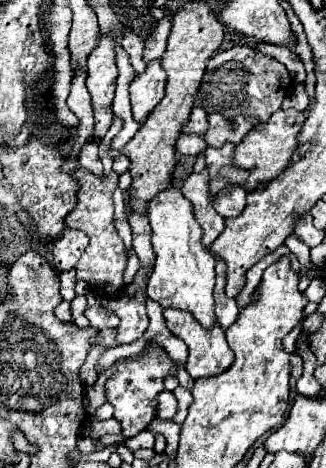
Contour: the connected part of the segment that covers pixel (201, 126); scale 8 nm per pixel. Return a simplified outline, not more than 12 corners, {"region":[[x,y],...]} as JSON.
{"region":[[194,107],[184,133],[204,135],[208,127],[206,111]]}

